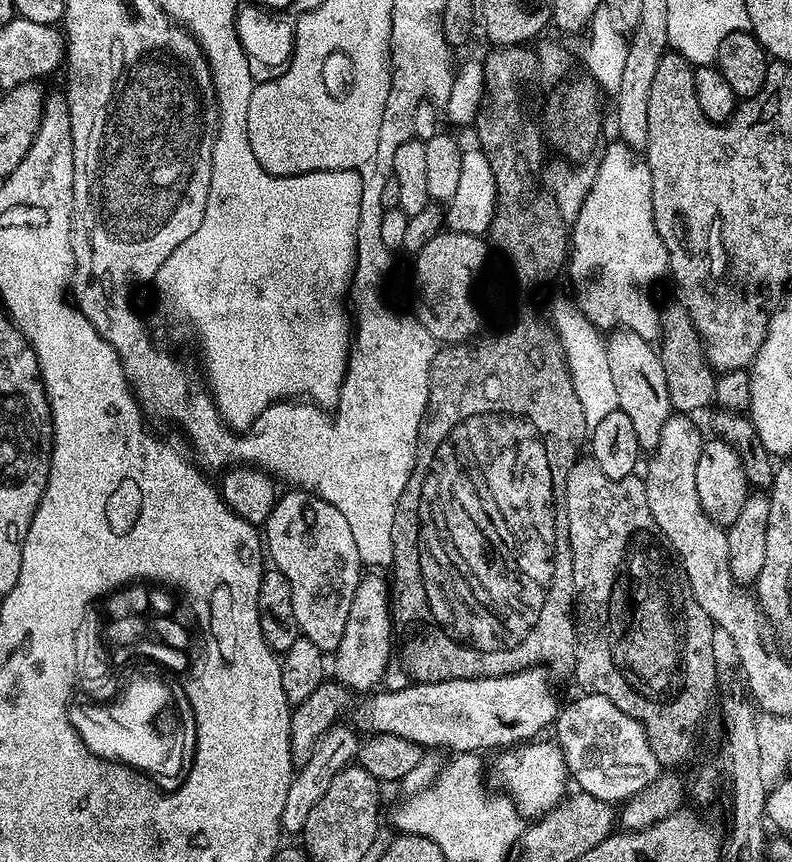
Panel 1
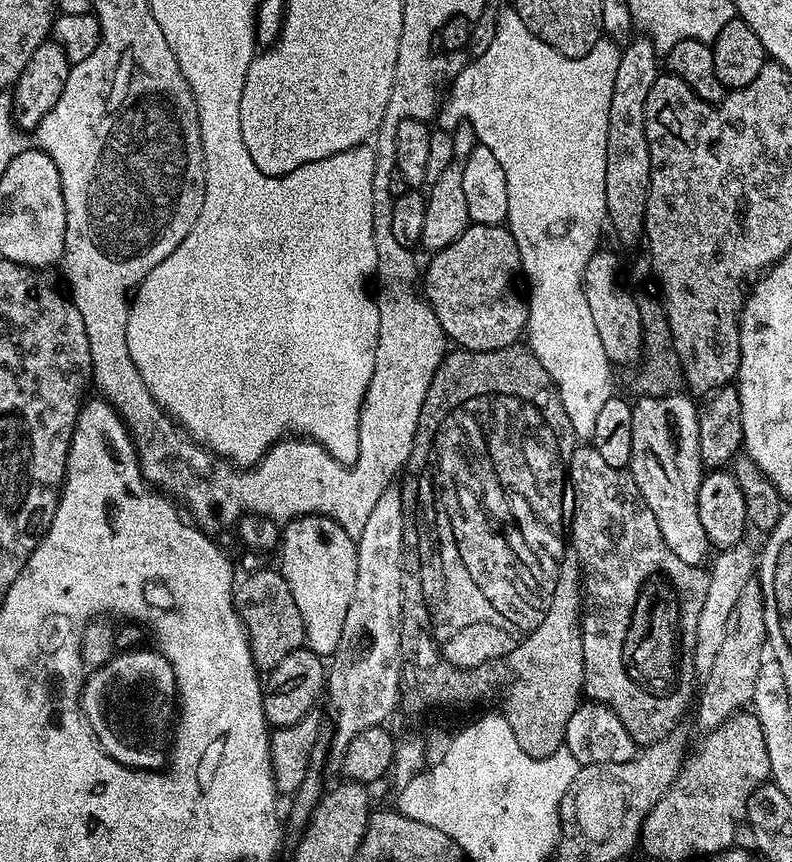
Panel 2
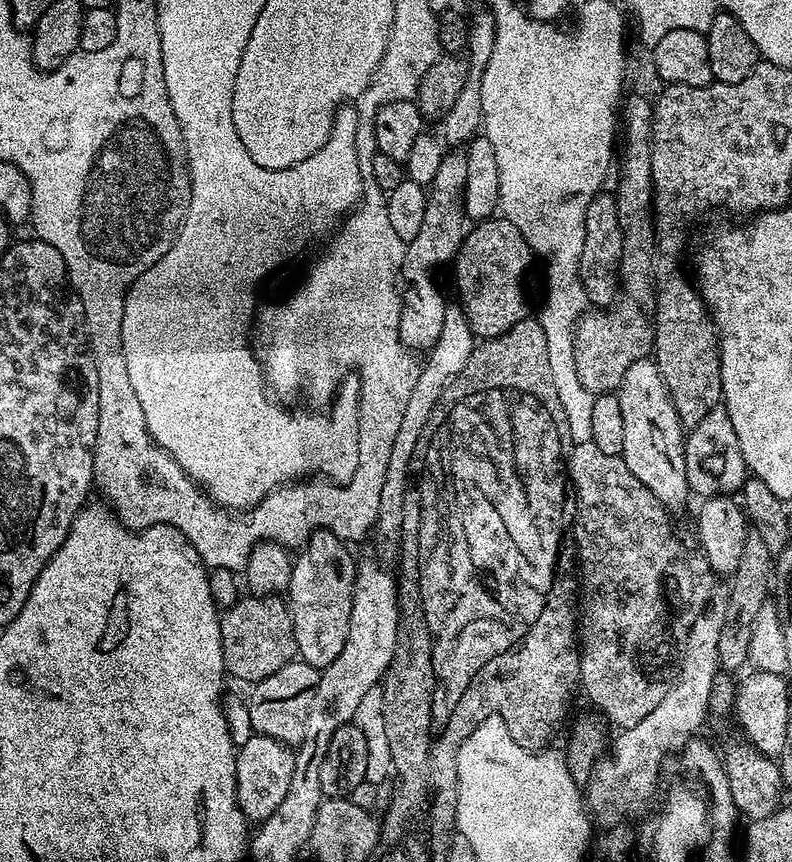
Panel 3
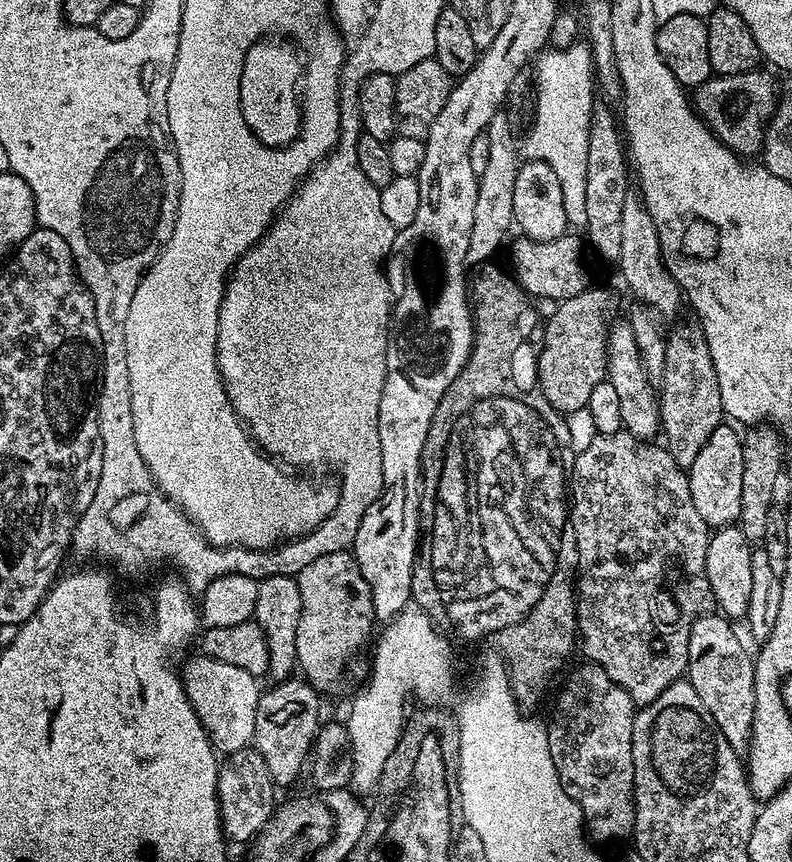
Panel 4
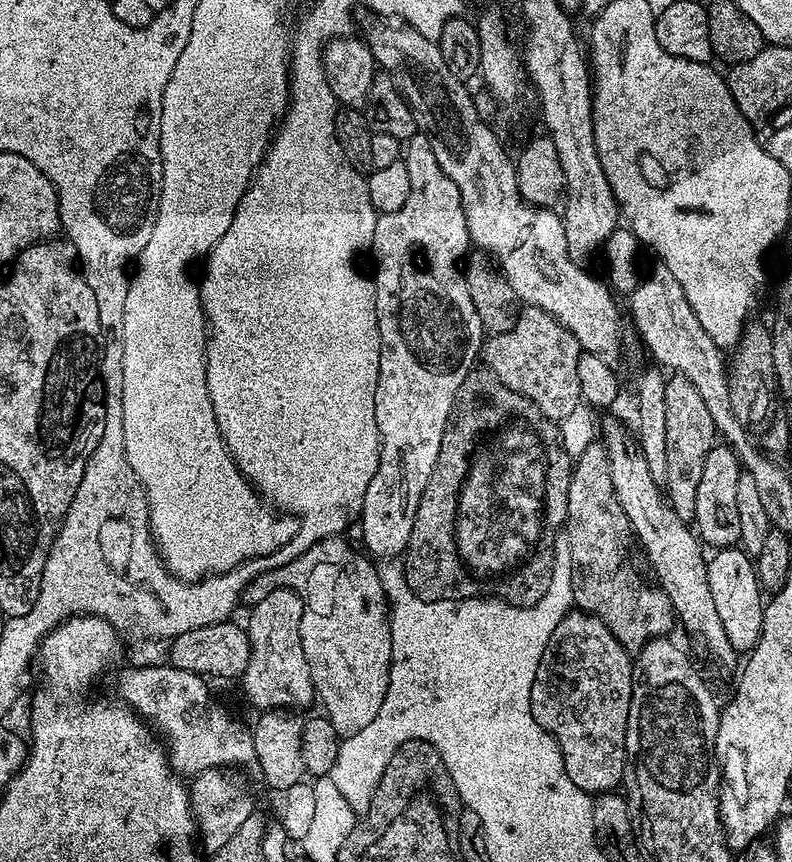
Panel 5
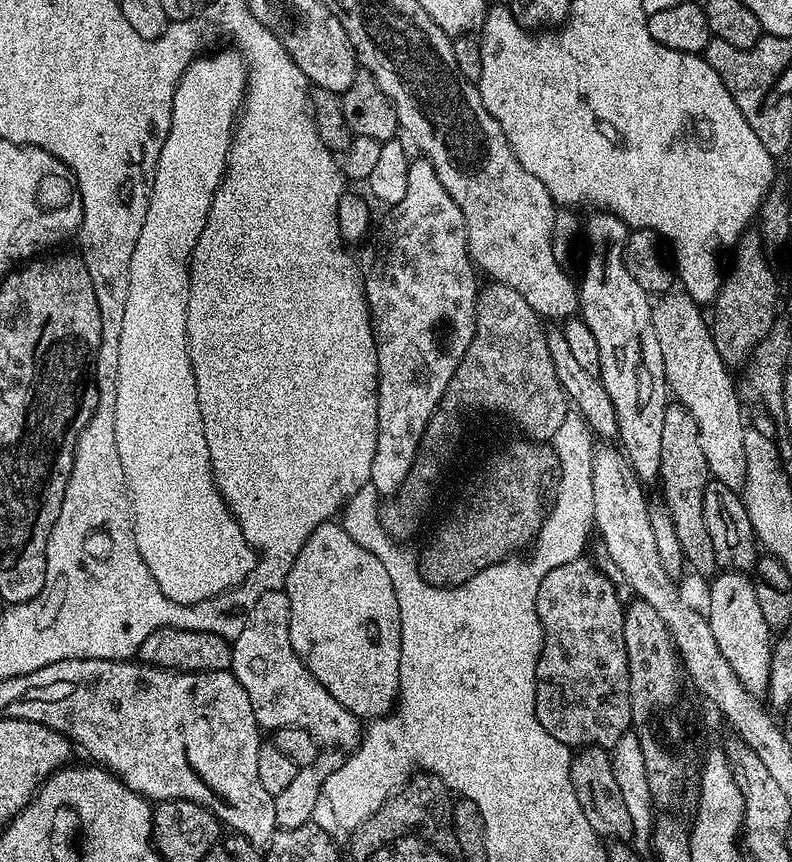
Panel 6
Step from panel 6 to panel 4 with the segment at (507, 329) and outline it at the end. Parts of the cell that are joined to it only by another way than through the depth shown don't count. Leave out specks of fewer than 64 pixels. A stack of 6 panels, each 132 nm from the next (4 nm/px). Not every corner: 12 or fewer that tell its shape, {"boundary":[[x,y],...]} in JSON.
{"boundary":[[592,286],[557,303],[534,365],[557,413],[606,379],[612,308]]}

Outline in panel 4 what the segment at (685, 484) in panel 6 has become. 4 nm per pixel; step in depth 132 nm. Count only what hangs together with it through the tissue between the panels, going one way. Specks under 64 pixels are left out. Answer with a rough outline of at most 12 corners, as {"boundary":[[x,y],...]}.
{"boundary":[[699,323],[666,336],[666,451],[687,470],[725,419]]}

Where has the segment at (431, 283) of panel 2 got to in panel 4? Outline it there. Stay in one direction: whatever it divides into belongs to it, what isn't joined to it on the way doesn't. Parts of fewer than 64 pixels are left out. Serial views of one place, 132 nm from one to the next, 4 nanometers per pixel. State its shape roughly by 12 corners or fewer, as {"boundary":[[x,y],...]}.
{"boundary":[[518,236],[515,283],[529,297],[563,302],[588,291],[583,241]]}

